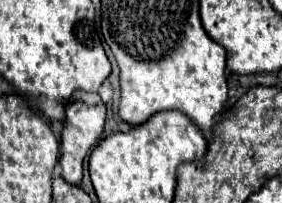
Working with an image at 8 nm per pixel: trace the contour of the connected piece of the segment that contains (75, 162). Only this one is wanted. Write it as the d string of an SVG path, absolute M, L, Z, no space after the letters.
M74 93L70 101L66 103L66 119L62 123L62 135L60 135L60 145L62 145L62 155L60 155L60 165L62 165L62 177L78 185L82 179L82 163L88 151L98 143L98 137L104 131L104 117L106 117L106 105L102 103L98 93Z

